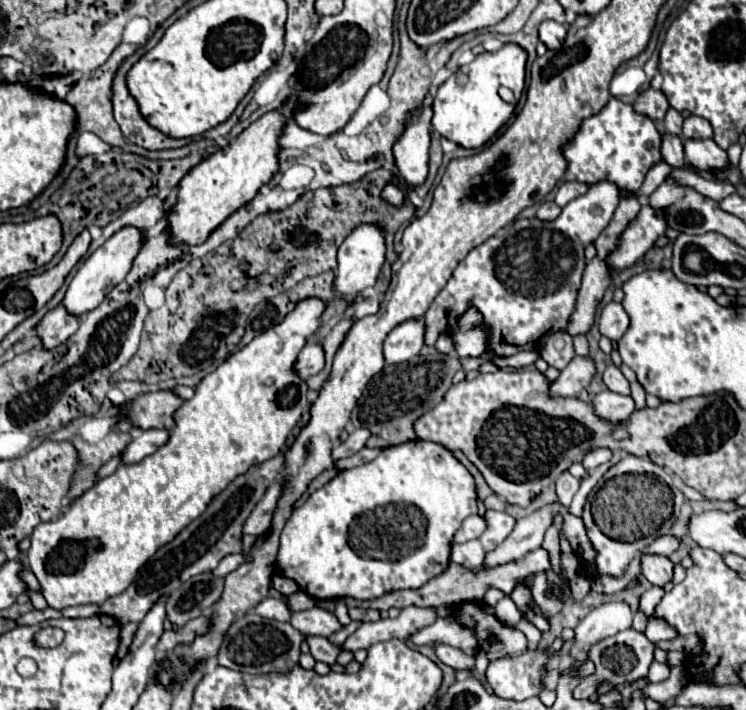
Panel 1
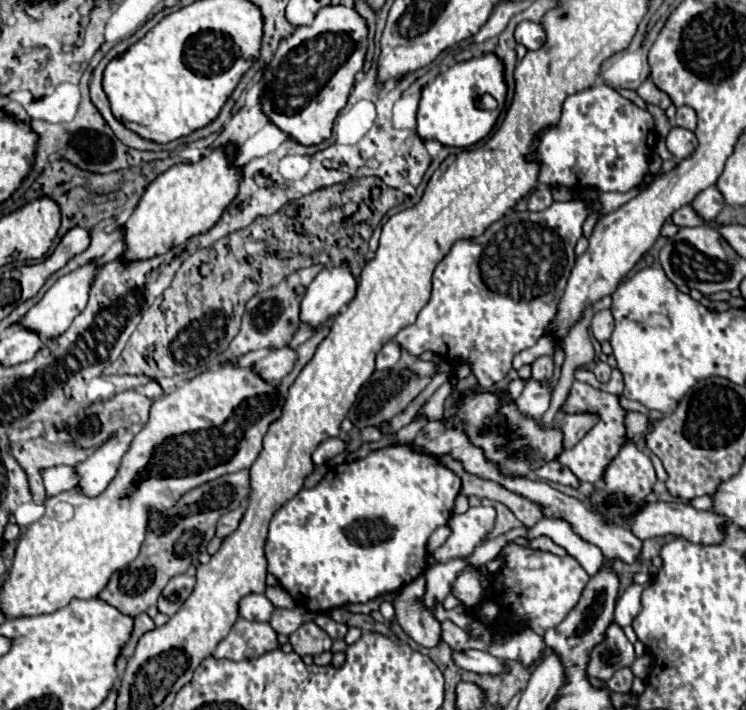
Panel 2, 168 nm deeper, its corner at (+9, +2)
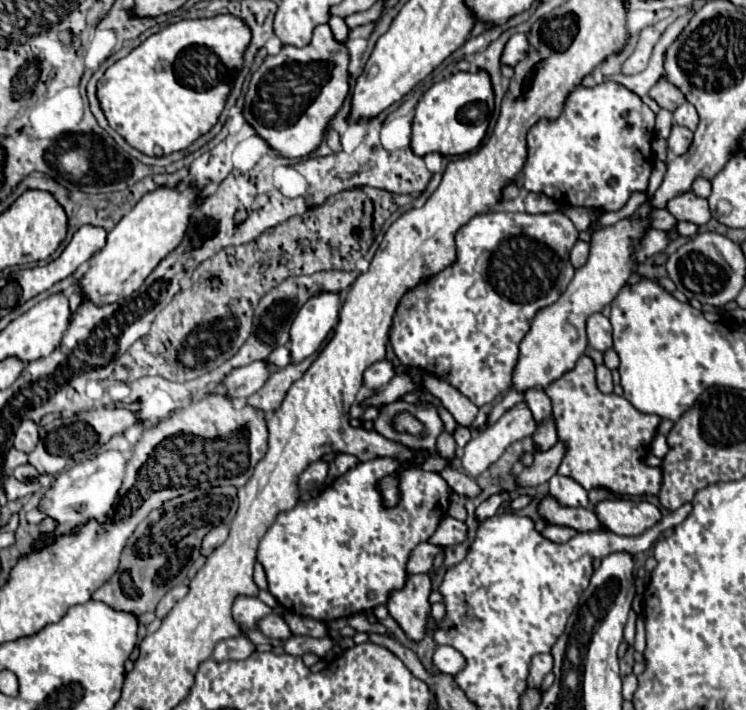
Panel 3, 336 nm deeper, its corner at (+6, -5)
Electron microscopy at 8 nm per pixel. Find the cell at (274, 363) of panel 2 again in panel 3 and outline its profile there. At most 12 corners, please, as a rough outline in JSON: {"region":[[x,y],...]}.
{"region":[[265,361],[233,369],[221,379],[225,395],[247,399],[271,371]]}

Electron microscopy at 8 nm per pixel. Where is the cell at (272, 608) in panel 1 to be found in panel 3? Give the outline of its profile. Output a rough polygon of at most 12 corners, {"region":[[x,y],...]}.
{"region":[[239,595],[233,619],[243,631],[255,629],[257,619],[271,613],[257,597]]}

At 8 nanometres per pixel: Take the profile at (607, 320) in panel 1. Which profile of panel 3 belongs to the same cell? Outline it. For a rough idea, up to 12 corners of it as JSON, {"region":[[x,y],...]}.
{"region":[[605,315],[587,319],[589,345],[605,351],[613,345],[611,323]]}

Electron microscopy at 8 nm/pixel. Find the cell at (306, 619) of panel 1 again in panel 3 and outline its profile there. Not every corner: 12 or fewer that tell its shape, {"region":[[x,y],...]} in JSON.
{"region":[[269,613],[257,629],[269,639],[289,639],[283,617]]}

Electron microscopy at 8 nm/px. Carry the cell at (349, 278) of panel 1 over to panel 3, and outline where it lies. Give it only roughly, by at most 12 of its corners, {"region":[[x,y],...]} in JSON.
{"region":[[339,295],[309,299],[289,329],[291,363],[339,323]]}

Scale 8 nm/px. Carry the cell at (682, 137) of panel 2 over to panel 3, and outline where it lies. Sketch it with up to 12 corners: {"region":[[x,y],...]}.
{"region":[[673,125],[669,149],[683,155],[693,141],[693,133],[683,125]]}

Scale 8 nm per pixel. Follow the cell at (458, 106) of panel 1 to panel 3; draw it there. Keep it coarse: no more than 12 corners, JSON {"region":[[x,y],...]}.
{"region":[[485,71],[433,83],[415,109],[413,153],[477,149],[493,111]]}

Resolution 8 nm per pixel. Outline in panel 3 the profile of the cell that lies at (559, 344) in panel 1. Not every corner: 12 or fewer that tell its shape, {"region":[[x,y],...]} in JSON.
{"region":[[529,391],[525,403],[537,425],[551,417],[551,399]]}

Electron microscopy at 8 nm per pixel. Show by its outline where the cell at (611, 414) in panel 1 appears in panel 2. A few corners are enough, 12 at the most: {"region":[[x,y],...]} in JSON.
{"region":[[596,412],[568,414],[560,428],[564,448],[572,448],[590,432]]}

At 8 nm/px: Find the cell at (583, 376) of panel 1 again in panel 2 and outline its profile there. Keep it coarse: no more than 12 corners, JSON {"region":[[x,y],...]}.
{"region":[[528,380],[516,398],[526,416],[540,418],[550,406],[554,386]]}

